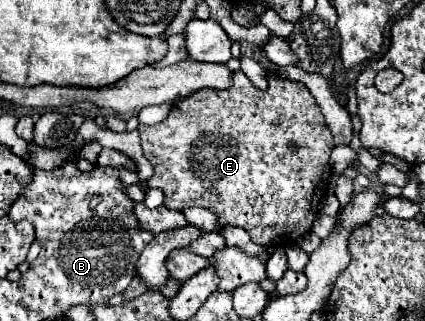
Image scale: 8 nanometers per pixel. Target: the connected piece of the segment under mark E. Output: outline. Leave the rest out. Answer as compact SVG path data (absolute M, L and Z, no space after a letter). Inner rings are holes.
M239 70L233 74L233 88L213 92L201 90L191 98L179 100L163 122L155 126L139 126L139 136L143 154L155 168L147 186L163 190L163 206L171 210L205 206L221 220L221 224L243 228L259 246L269 246L273 242L295 244L303 234L309 234L313 220L319 214L321 198L329 188L329 154L333 150L333 136L309 88L299 82L269 78L269 88L261 92ZM291 142L295 142L299 150L291 150Z

